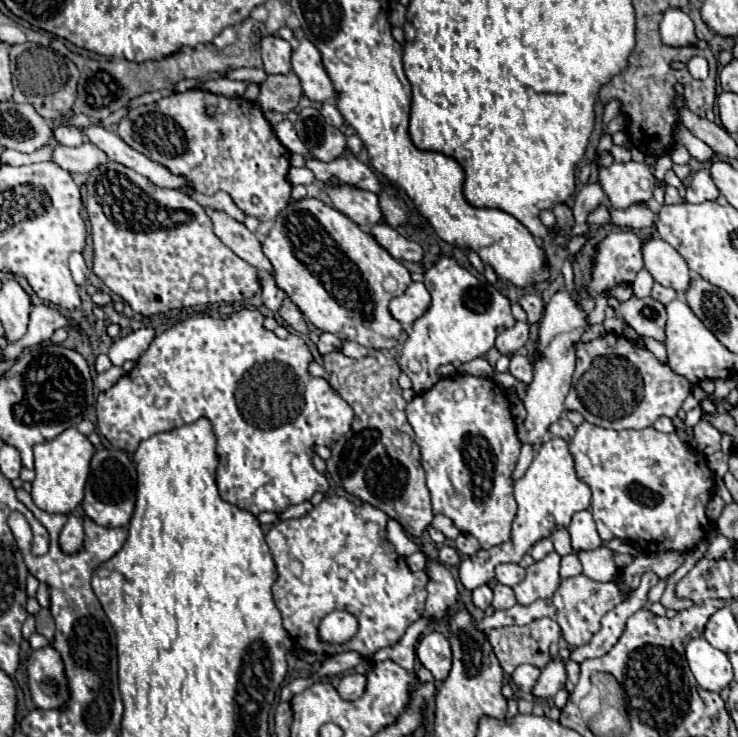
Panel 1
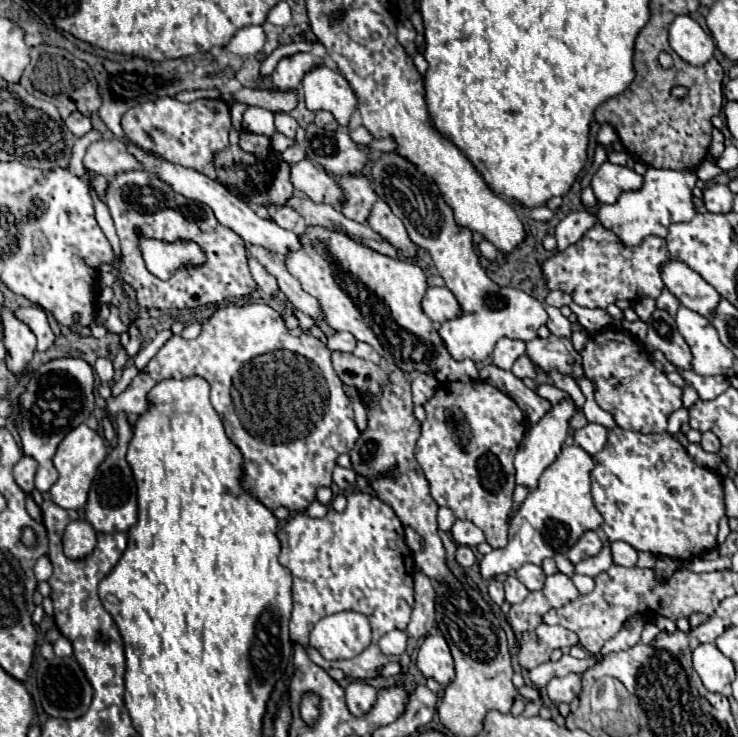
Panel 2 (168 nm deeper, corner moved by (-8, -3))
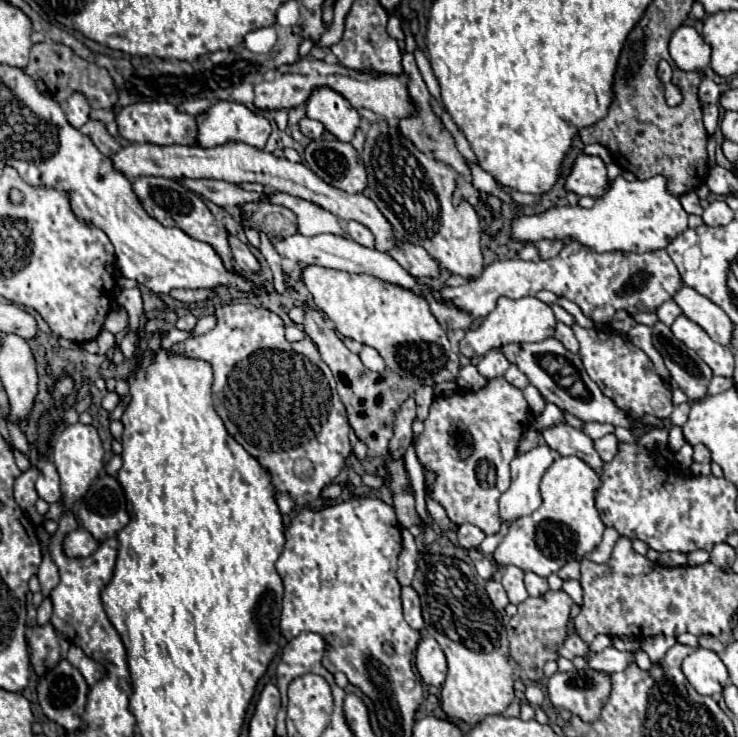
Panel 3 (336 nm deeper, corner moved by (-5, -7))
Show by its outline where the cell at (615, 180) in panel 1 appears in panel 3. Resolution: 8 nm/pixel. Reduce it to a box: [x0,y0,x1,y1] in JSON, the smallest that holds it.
[566,155,610,199]

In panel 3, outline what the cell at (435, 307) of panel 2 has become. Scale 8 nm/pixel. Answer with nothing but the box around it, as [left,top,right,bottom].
[430,241,682,329]

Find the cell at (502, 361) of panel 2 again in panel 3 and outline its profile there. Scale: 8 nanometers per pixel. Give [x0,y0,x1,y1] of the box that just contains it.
[478,349,510,379]

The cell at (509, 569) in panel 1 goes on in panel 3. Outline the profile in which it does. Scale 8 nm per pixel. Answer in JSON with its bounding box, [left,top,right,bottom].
[524,573,548,597]

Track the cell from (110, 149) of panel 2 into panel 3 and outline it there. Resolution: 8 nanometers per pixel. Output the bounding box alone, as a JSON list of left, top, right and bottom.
[108,141,394,251]

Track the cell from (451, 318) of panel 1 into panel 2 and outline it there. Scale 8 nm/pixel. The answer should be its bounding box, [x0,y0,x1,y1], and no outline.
[371,151,549,363]

